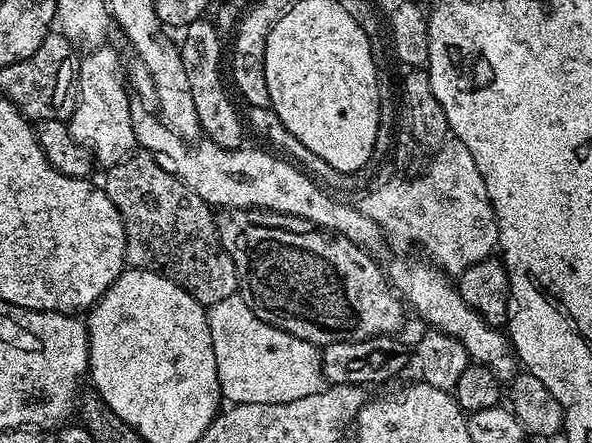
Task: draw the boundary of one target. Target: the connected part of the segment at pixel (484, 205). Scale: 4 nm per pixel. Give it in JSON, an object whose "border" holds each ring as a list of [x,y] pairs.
{"border":[[[447,138],[443,147],[433,152],[433,159],[428,173],[415,179],[398,177],[382,183],[379,187],[371,186],[365,192],[360,209],[376,225],[382,228],[387,236],[399,239],[402,243],[415,243],[427,251],[429,262],[451,277],[457,277],[474,265],[476,261],[491,258],[498,245],[498,222],[492,209],[492,201],[488,197],[488,189],[484,185],[484,177],[480,177],[480,169],[476,169],[476,161],[472,161],[472,153],[468,153],[468,145],[460,140]]]}

